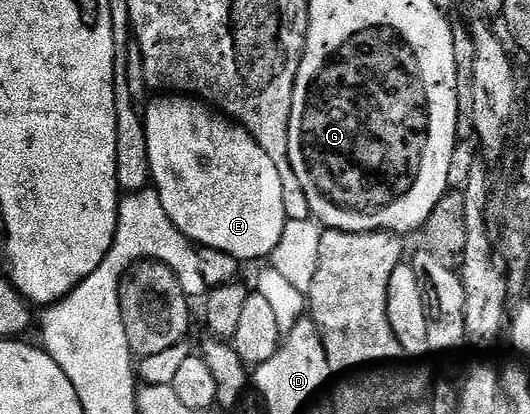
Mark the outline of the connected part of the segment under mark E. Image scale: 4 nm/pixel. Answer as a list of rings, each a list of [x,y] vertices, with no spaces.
[[[160,94],[149,99],[143,117],[150,150],[151,183],[162,198],[166,214],[170,214],[170,222],[200,248],[222,250],[241,262],[271,257],[289,219],[278,170],[256,139],[235,120],[187,94]]]

